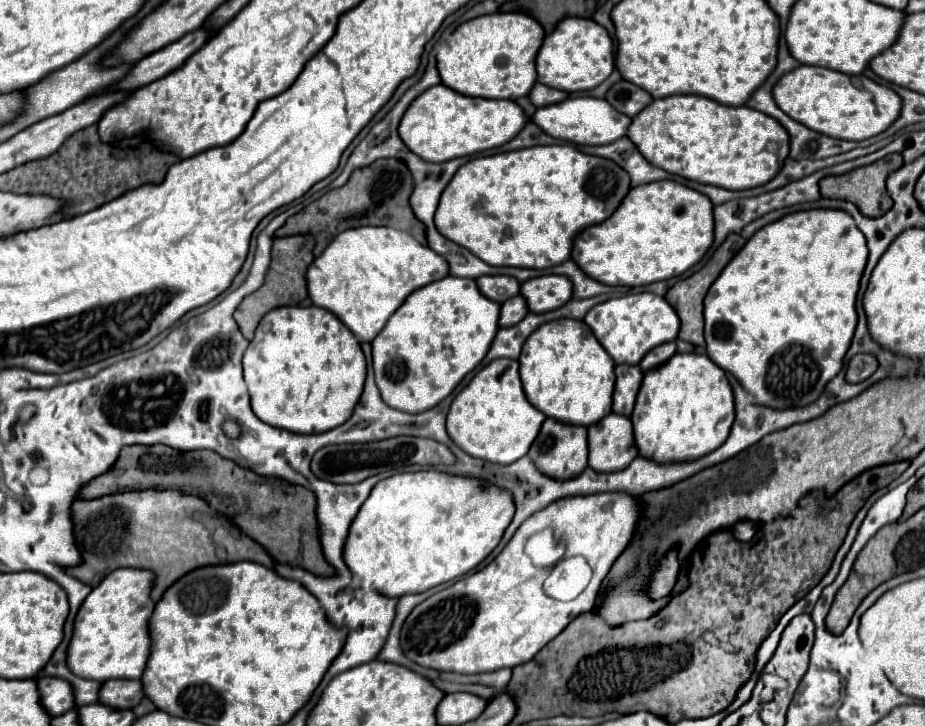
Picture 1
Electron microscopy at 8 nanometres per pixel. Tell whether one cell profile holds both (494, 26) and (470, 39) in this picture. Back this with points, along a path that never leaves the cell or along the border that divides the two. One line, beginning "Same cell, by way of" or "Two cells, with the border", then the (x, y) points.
Same cell, by way of (486, 36)

